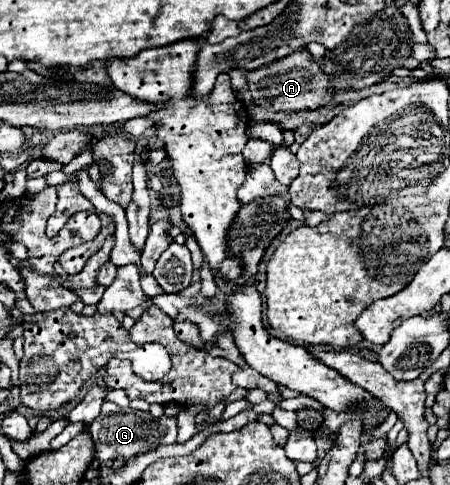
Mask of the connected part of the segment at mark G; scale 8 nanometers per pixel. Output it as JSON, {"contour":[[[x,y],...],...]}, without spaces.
{"contour":[[[109,401],[103,403],[101,415],[89,425],[89,433],[91,433],[91,439],[95,443],[95,449],[99,453],[101,463],[107,463],[107,461],[111,461],[115,457],[123,457],[125,461],[129,461],[139,451],[155,449],[155,447],[167,445],[167,443],[177,443],[175,417],[163,415],[161,419],[155,419],[151,413],[121,409],[115,403],[109,403]]]}

